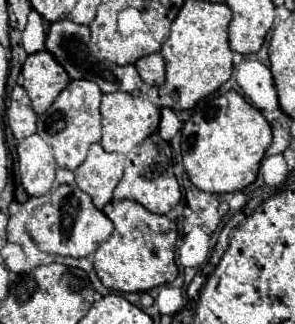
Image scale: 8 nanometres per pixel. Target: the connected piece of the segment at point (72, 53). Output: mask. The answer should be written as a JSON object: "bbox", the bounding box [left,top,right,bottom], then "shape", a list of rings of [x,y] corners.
{"bbox":[44,20,142,94],"shape":[[[58,20],[58,22],[52,22],[48,32],[46,32],[46,40],[44,40],[44,48],[46,52],[50,52],[56,62],[66,70],[66,74],[72,78],[72,80],[78,80],[78,78],[86,78],[86,80],[92,80],[100,86],[100,90],[106,94],[106,92],[114,92],[114,90],[124,90],[124,92],[134,92],[140,88],[142,84],[142,78],[136,70],[134,64],[126,64],[126,66],[118,66],[118,64],[112,64],[108,62],[98,46],[90,40],[90,28],[84,26],[84,24],[76,24],[72,20]]]}

